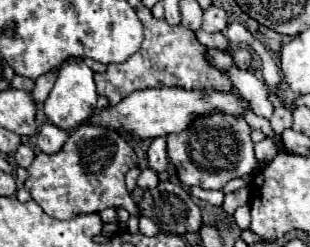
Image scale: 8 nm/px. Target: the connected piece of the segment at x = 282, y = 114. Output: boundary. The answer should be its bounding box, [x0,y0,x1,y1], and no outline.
[270,107,292,135]

